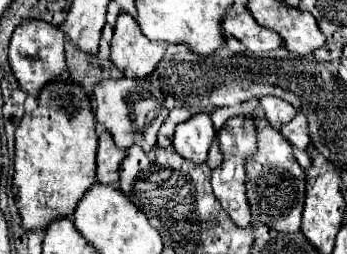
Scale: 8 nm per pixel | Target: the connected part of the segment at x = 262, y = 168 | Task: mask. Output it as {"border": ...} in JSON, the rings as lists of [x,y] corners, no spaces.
{"border":[[[255,109],[257,115],[257,139],[259,149],[247,163],[247,199],[251,205],[251,213],[257,219],[275,229],[275,231],[299,231],[301,229],[301,213],[305,201],[305,171],[293,157],[291,145],[283,139],[283,135],[273,129],[261,109]]]}

